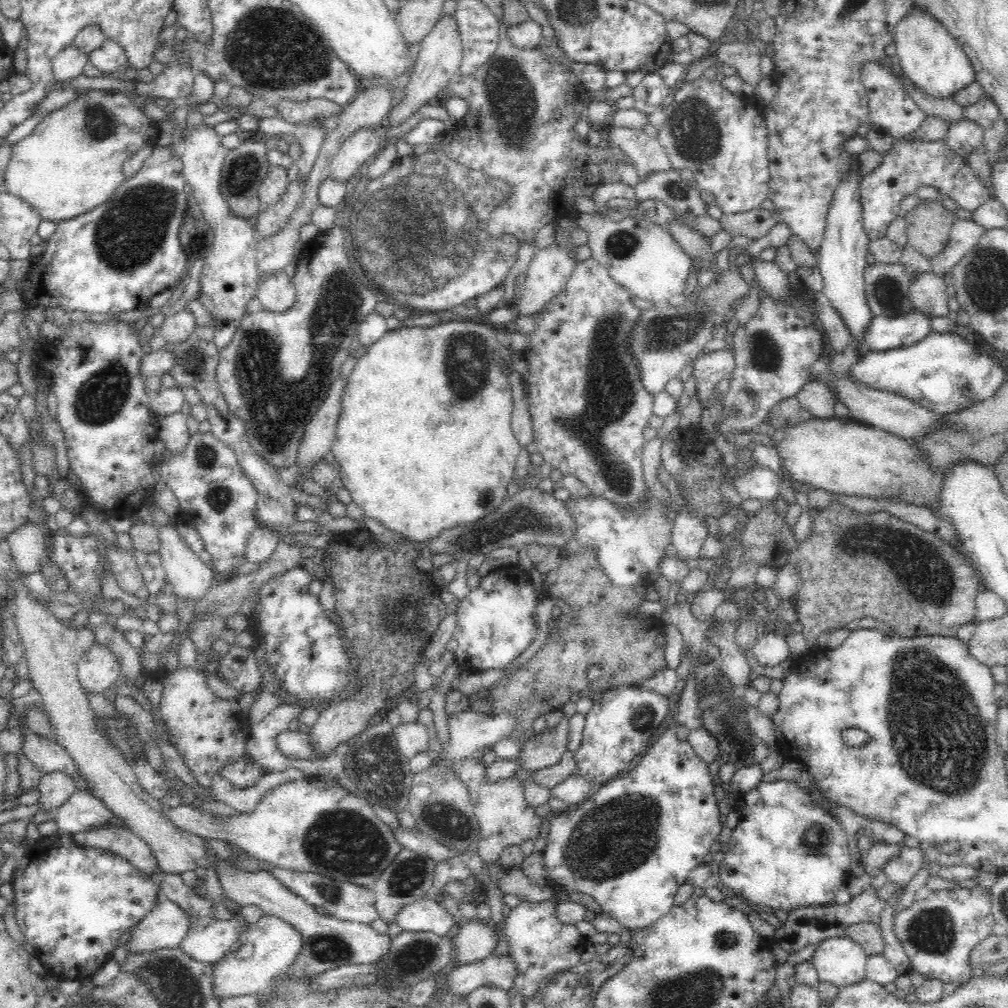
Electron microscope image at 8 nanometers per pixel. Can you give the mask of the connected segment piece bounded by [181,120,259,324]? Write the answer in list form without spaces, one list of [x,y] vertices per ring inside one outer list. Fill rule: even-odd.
[[[204,120],[198,128],[186,128],[185,133],[185,152],[181,157],[183,175],[213,235],[212,246],[204,257],[199,277],[197,300],[219,322],[234,320],[238,324],[255,296],[256,278],[259,274],[256,231],[243,217],[232,217],[228,204],[220,193],[221,166],[228,151],[222,147],[221,138],[214,132],[214,127],[206,127]]]

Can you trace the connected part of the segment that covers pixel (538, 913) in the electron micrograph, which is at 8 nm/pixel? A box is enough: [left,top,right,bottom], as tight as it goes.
[503,899,588,1000]

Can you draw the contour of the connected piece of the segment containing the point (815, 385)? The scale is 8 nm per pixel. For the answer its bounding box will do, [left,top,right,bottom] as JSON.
[797,381,836,418]

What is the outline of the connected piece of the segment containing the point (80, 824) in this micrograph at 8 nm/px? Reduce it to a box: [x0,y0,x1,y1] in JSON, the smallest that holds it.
[54,789,121,836]

